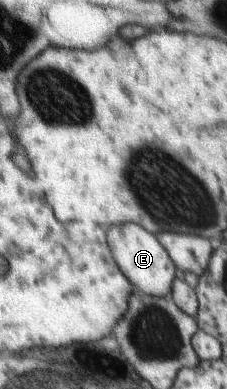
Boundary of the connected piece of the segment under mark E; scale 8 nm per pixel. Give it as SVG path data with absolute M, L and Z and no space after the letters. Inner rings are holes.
M138 224L114 225L108 230L112 252L122 272L131 280L137 292L151 297L170 297L176 278L176 265L167 248L148 229Z

